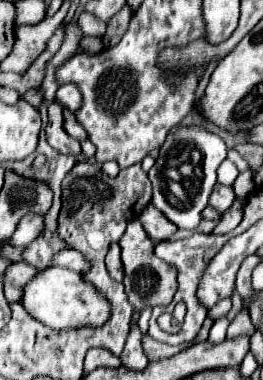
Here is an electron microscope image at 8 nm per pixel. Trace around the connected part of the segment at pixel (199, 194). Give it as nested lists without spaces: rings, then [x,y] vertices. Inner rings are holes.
[[[198,124],[180,126],[168,134],[164,146],[160,146],[160,156],[152,170],[148,172],[152,182],[152,204],[178,228],[194,230],[202,222],[202,210],[208,206],[208,198],[216,184],[216,170],[226,158],[226,146],[220,136],[208,132]],[[172,152],[178,152],[172,160]],[[174,196],[176,202],[170,202]]]

